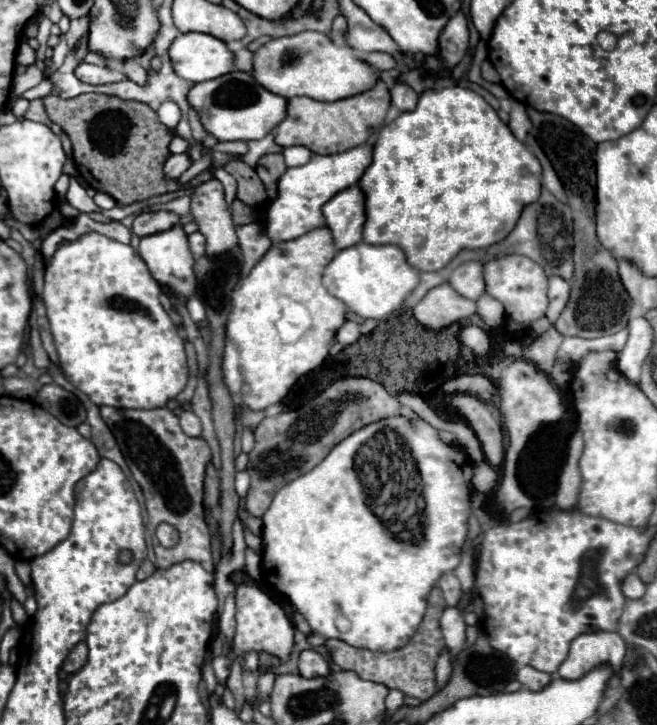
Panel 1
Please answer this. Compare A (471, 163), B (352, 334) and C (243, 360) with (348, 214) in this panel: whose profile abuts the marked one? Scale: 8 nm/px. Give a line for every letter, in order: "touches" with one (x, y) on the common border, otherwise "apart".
A: touches (365, 209)
B: apart
C: touches (332, 236)

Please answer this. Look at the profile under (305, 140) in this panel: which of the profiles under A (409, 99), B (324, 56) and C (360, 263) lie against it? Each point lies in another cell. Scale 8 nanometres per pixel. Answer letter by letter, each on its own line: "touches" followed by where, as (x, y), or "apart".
A: touches (390, 98)
B: touches (336, 99)
C: apart

